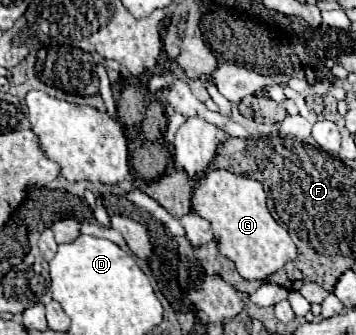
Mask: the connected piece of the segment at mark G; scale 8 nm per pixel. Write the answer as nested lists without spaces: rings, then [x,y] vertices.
[[[211,170],[193,192],[193,212],[211,222],[221,254],[235,262],[237,272],[245,280],[265,280],[271,272],[283,268],[283,264],[297,256],[289,232],[269,214],[265,190],[257,180],[227,170]]]

